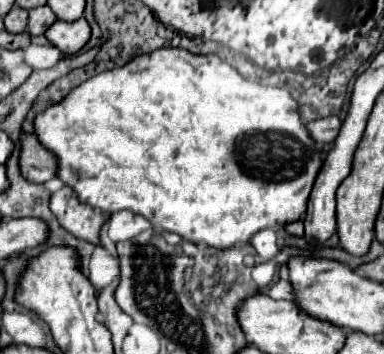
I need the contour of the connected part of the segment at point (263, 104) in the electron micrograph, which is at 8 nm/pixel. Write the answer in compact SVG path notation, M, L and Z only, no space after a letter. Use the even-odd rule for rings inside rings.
M163 47L147 55L135 55L123 67L101 71L99 75L77 85L73 91L65 95L65 99L61 99L53 107L47 107L45 111L37 113L37 117L33 119L33 127L39 143L47 147L47 151L51 151L57 159L57 177L77 193L77 199L81 203L99 207L105 213L117 213L123 209L133 211L137 215L143 215L155 229L177 233L185 241L205 243L217 249L247 243L253 233L267 227L275 227L275 223L285 225L289 221L301 219L305 215L305 203L323 161L323 153L313 149L315 143L311 141L305 123L297 113L297 103L289 95L289 91L249 81L217 55L193 55L183 47Z

